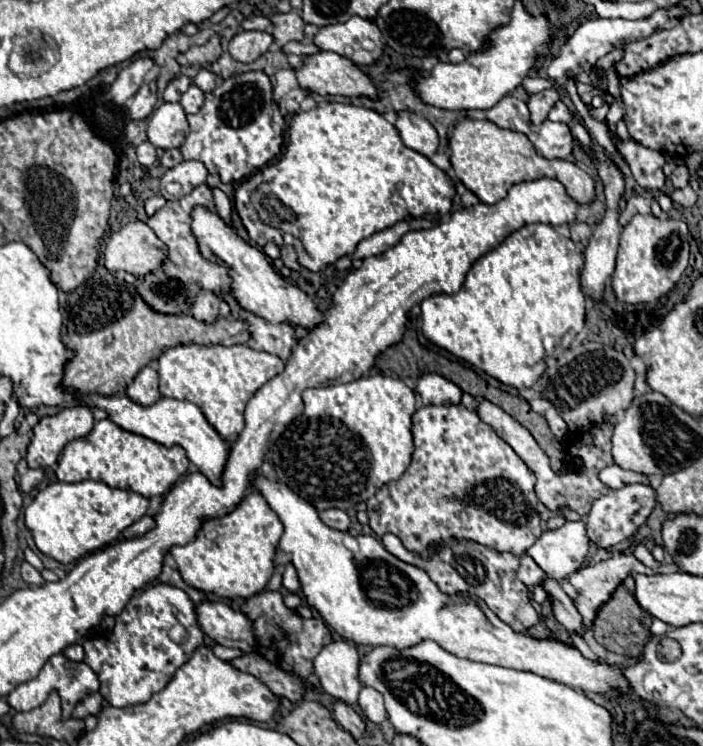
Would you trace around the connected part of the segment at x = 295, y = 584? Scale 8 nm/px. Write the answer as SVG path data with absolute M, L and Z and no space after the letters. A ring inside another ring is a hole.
M291 563L287 565L287 569L285 569L285 573L283 573L283 585L285 585L291 593L299 591L299 577L295 575L295 567L293 567Z

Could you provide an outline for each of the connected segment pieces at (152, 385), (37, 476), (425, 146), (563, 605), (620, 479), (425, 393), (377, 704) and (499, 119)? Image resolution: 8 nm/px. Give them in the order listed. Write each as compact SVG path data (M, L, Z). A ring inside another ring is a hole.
M145 367L139 371L139 375L133 379L133 383L127 387L127 397L139 405L153 405L159 399L159 375L153 367Z
M27 469L23 475L21 475L21 479L19 479L19 487L21 487L21 491L25 491L25 493L29 493L31 489L35 489L41 481L43 481L43 469Z
M401 111L401 113L397 113L395 127L407 147L419 151L425 157L431 157L437 151L439 137L427 119L419 117L415 113L409 113L409 111Z
M545 577L541 587L547 591L549 599L551 599L551 607L553 607L553 615L555 619L567 629L567 631L583 631L583 623L581 623L581 615L577 613L573 599L561 589L561 585L555 579Z
M609 465L603 471L599 471L599 479L611 489L619 489L627 483L649 483L645 475L639 475L635 471L625 471L619 465Z
M423 375L417 381L423 405L449 405L461 401L461 389L441 375Z
M361 687L359 693L359 707L365 711L365 715L373 721L373 723L381 723L387 713L383 707L383 695L379 695L379 691L375 691L373 687Z
M507 95L503 97L495 107L487 111L487 119L493 121L495 125L519 133L529 133L531 131L531 121L529 121L529 109L523 101Z

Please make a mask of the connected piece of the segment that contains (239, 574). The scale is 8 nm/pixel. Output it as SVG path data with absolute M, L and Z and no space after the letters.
M251 489L233 513L221 519L207 519L197 539L183 547L173 547L171 557L177 561L179 573L187 585L223 599L247 599L261 593L271 579L275 569L273 557L281 535L281 519L271 511L263 495Z

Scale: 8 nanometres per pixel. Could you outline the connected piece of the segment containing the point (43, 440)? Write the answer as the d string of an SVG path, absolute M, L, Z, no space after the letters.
M73 405L61 409L57 415L41 417L39 423L33 427L33 437L29 445L29 465L53 465L57 463L59 453L63 447L79 437L91 433L95 421L89 407Z

